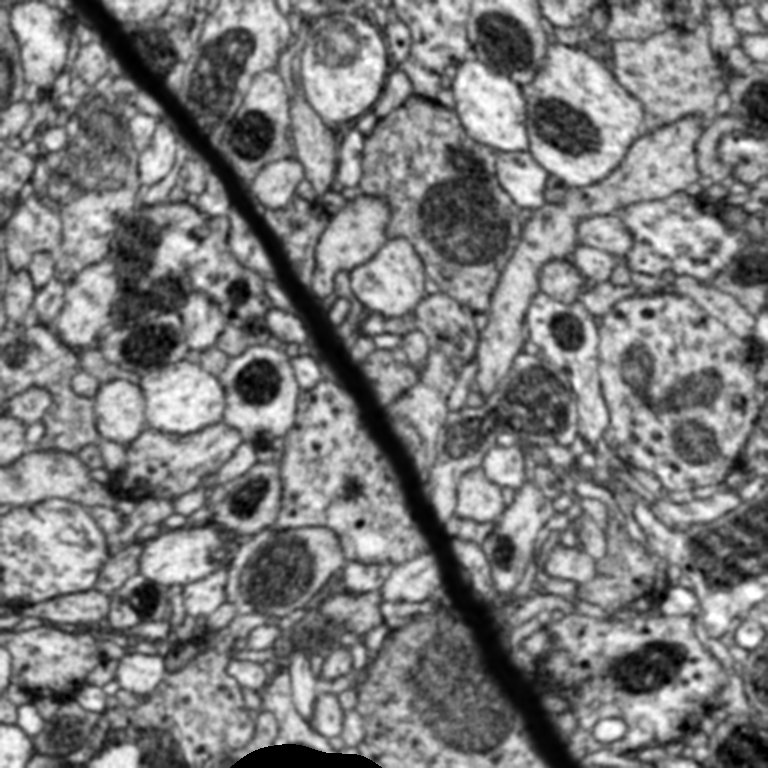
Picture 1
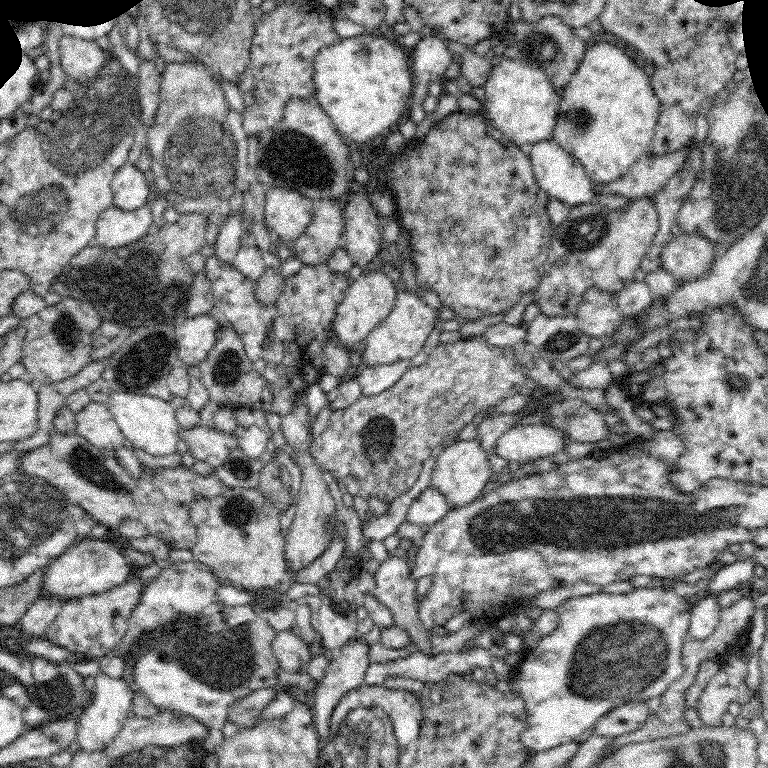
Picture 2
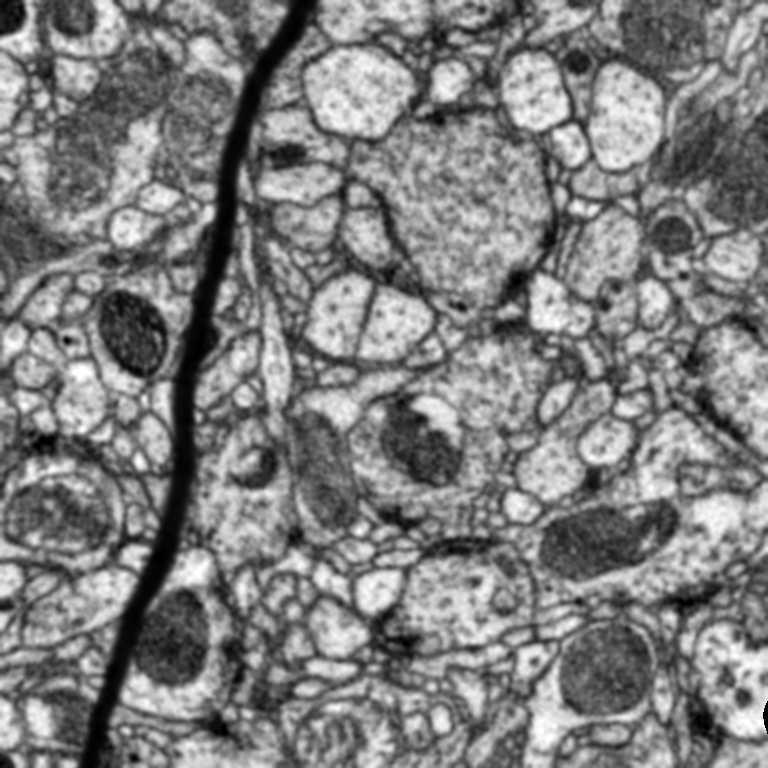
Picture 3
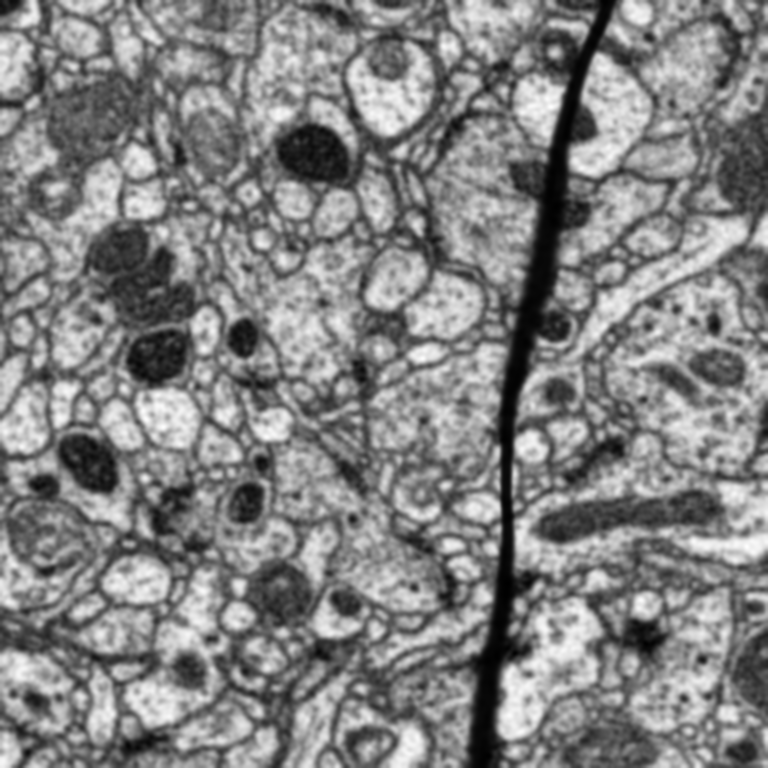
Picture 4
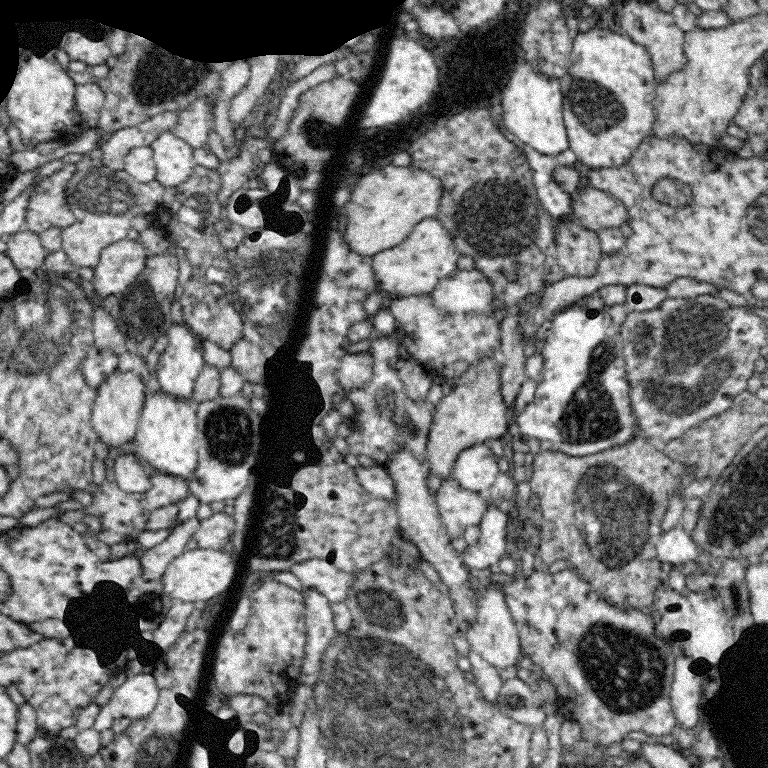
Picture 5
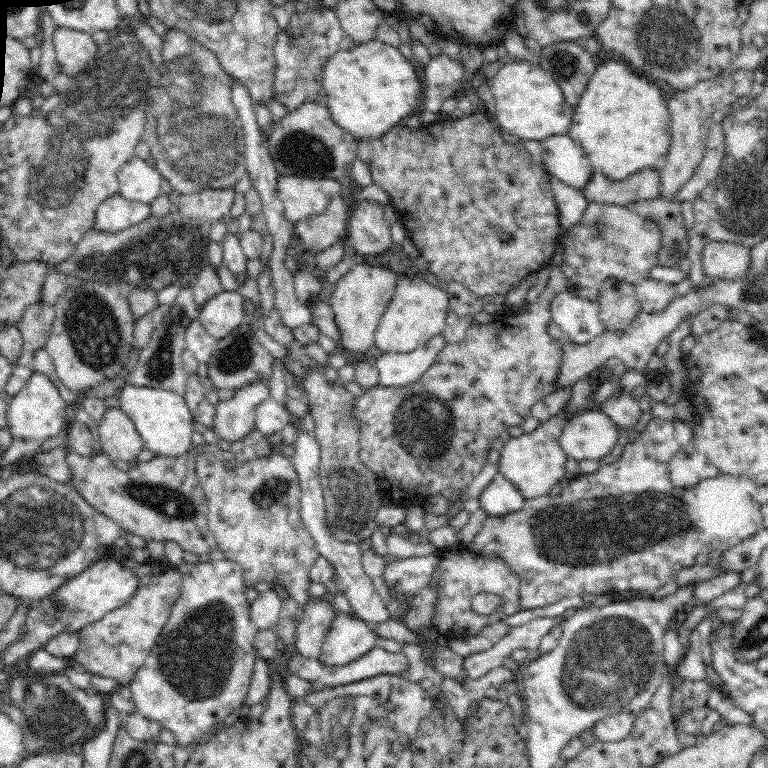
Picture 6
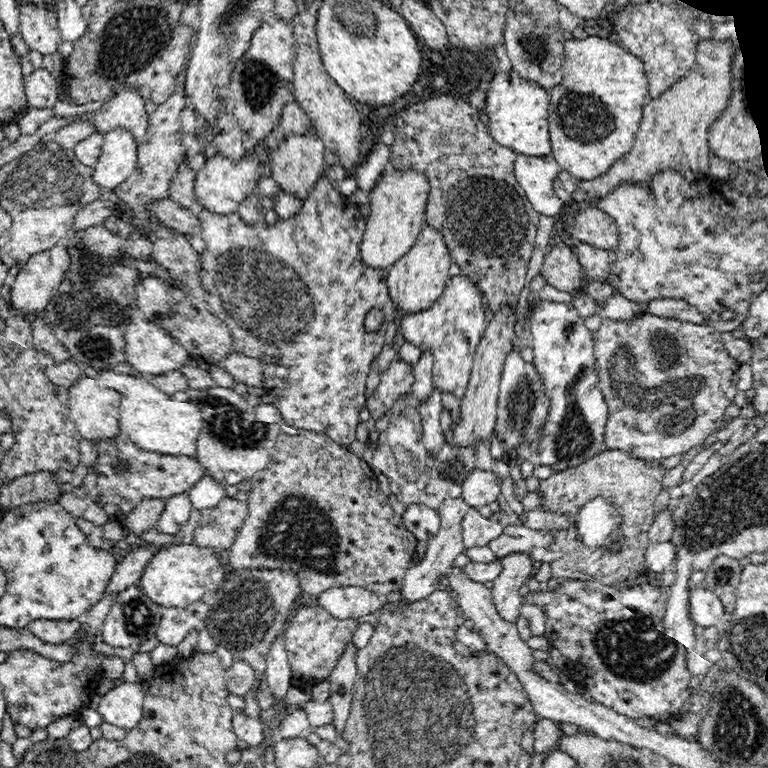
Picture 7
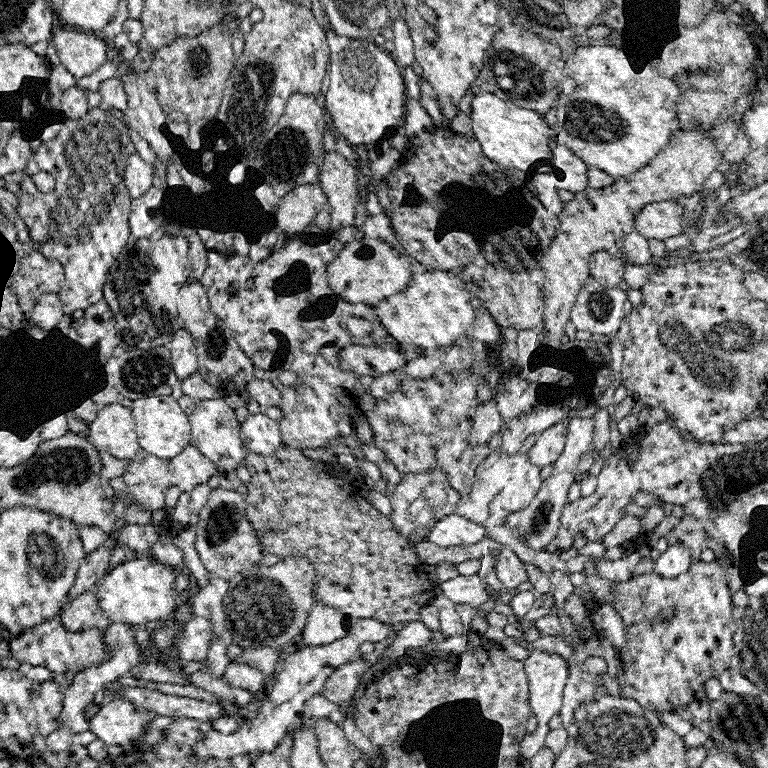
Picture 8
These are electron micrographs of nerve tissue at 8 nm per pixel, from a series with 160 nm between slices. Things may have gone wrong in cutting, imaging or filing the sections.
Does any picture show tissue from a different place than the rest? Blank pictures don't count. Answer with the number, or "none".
none

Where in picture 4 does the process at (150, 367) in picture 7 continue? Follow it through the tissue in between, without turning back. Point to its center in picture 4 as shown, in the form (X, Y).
(206, 324)

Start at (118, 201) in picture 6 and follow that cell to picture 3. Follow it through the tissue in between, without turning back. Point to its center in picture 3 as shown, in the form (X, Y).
(130, 227)

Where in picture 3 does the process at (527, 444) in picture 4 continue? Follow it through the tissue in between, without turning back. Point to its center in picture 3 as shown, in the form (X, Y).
(606, 443)

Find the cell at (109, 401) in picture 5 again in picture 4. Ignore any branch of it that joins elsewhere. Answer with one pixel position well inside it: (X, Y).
(115, 417)

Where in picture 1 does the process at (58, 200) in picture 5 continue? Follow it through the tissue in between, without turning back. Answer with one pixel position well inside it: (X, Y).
(30, 229)

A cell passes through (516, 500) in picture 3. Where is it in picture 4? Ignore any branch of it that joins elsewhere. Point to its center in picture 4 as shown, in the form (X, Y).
(482, 507)

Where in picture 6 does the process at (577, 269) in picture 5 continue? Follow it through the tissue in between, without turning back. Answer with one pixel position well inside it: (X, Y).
(619, 303)

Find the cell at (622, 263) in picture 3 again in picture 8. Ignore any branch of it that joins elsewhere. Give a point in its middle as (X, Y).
(601, 217)

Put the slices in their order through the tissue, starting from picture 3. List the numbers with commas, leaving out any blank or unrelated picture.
3, 6, 2, 4, 8, 1, 7, 5

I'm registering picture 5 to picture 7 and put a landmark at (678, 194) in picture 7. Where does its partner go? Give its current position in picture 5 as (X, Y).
(698, 176)

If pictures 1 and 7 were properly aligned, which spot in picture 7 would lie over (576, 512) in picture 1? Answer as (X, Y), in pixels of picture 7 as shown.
(559, 506)

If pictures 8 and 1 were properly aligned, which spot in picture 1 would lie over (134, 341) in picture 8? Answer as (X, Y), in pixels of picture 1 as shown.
(141, 307)

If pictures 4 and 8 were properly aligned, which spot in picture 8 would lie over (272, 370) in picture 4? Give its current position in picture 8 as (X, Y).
(249, 381)

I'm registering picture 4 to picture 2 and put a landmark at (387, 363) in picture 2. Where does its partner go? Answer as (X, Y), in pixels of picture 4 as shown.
(431, 345)

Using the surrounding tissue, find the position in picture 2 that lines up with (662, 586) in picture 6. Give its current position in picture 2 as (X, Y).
(703, 578)

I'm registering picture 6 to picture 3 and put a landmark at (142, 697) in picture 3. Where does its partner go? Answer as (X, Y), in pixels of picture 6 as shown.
(178, 709)

